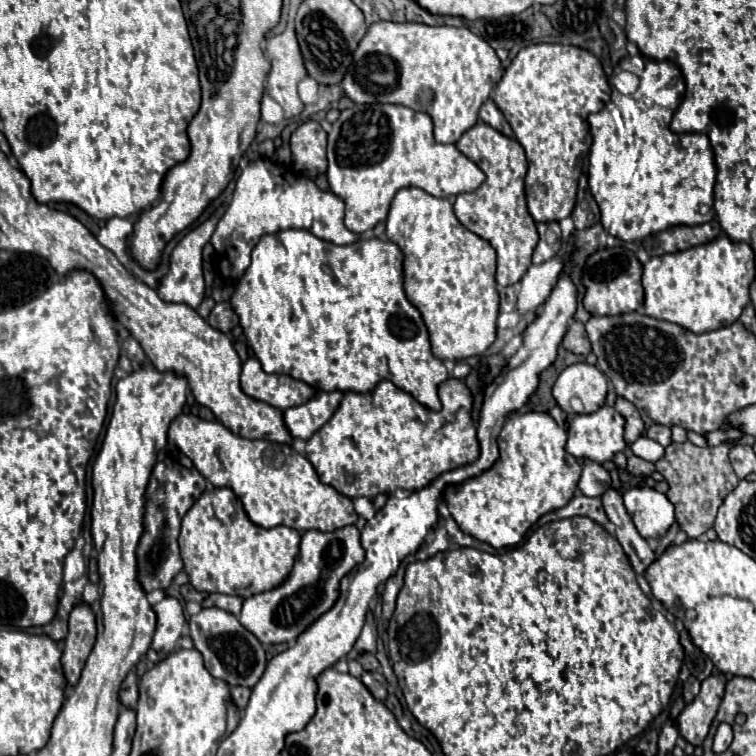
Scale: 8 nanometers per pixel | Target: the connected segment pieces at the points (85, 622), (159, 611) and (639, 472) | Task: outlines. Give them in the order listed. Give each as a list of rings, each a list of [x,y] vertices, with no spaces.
[[[79,602],[69,616],[69,634],[63,642],[63,658],[61,658],[69,690],[73,688],[73,684],[77,684],[95,640],[97,640],[97,626],[93,610],[87,602]]]
[[[165,596],[159,604],[153,606],[153,610],[157,614],[157,630],[151,648],[161,656],[167,656],[177,648],[177,640],[185,632],[183,606],[179,604],[179,600]]]
[[[629,454],[627,456],[627,470],[633,474],[633,476],[647,476],[655,470],[655,464],[653,462],[647,462],[635,454]]]

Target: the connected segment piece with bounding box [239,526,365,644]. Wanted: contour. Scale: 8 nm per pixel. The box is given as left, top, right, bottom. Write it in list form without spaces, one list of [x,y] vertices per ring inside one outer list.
[[[345,526],[333,532],[309,530],[301,538],[299,556],[295,560],[293,572],[285,584],[251,596],[243,602],[239,622],[259,638],[263,644],[293,642],[317,616],[325,614],[337,600],[339,580],[357,564],[365,560],[365,550],[359,542],[359,530],[355,526]]]

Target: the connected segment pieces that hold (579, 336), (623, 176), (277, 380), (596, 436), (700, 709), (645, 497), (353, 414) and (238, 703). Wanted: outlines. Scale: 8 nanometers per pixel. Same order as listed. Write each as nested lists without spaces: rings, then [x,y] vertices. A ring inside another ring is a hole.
[[[573,320],[569,324],[569,330],[563,338],[563,348],[573,352],[573,354],[583,354],[587,356],[591,352],[591,344],[587,340],[587,332],[585,332],[585,324],[579,320]]]
[[[643,54],[627,56],[615,66],[619,70],[631,70],[639,76],[641,84],[631,96],[621,96],[613,90],[611,100],[603,110],[589,114],[593,144],[589,152],[589,190],[599,204],[601,224],[611,236],[633,242],[643,240],[653,232],[667,230],[671,226],[697,226],[715,218],[713,210],[713,186],[715,186],[715,164],[709,138],[703,134],[675,134],[669,124],[681,104],[687,84],[675,62],[653,60]]]
[[[249,358],[243,364],[241,388],[247,396],[281,410],[301,406],[315,394],[313,386],[295,380],[287,374],[267,374],[257,358]]]
[[[601,406],[593,414],[575,414],[569,422],[567,432],[569,432],[569,438],[567,438],[565,450],[575,458],[587,458],[587,460],[595,460],[603,464],[607,460],[613,460],[617,452],[627,448],[625,418],[613,406]]]
[[[709,676],[709,680],[701,684],[701,692],[677,716],[679,734],[689,744],[693,746],[703,744],[709,726],[717,714],[717,708],[723,700],[723,690],[725,690],[725,676]]]
[[[631,488],[623,494],[623,500],[637,532],[645,540],[663,538],[675,522],[673,504],[665,494],[655,492],[653,488]]]
[[[449,378],[447,382],[439,386],[439,398],[441,398],[443,408],[439,412],[433,412],[421,406],[413,396],[399,390],[389,380],[379,382],[373,394],[347,392],[339,408],[331,416],[331,420],[307,440],[305,454],[309,462],[315,466],[321,482],[327,486],[333,486],[339,494],[347,498],[359,498],[359,496],[375,498],[377,494],[393,494],[399,488],[409,490],[409,492],[421,490],[431,480],[435,480],[439,474],[471,464],[479,456],[477,432],[471,420],[473,396],[467,390],[467,386],[461,380]],[[347,474],[353,474],[355,480],[347,482]]]
[[[231,688],[231,700],[233,700],[237,710],[243,710],[247,706],[249,694],[251,694],[249,688]]]

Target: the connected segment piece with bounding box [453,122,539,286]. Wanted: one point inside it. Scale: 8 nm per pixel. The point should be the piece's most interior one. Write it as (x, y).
(497, 211)

